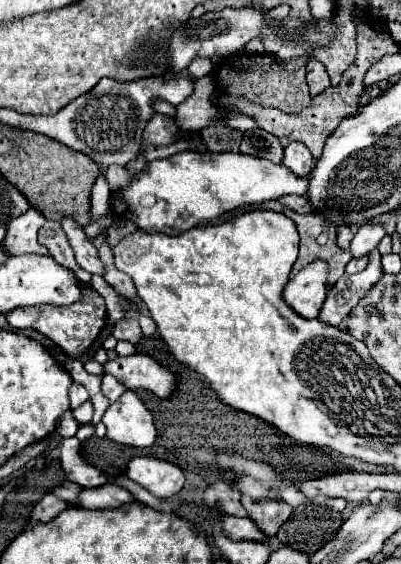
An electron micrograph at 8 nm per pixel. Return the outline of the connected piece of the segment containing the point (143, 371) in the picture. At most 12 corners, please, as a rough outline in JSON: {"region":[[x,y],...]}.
{"region":[[147,354],[109,360],[105,374],[129,390],[159,398],[175,390],[175,374]]}

